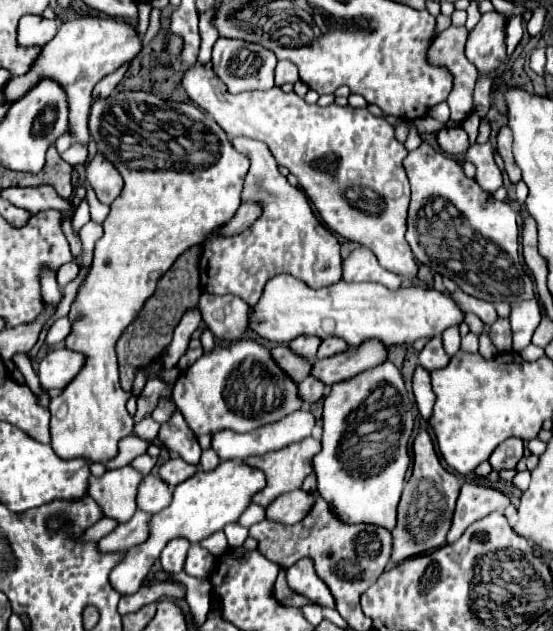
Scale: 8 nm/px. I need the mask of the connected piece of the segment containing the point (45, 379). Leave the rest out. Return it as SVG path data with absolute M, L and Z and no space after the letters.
M55 349L39 363L39 383L45 391L63 389L83 367L83 355L69 349Z

